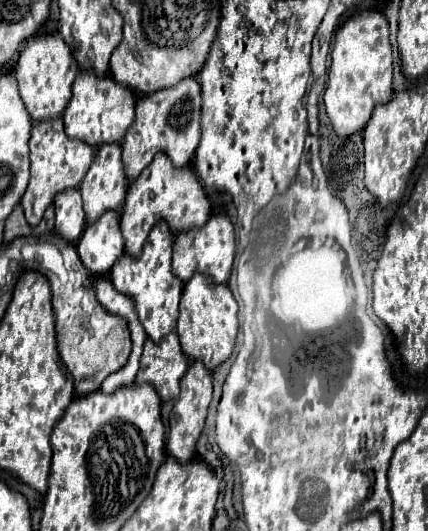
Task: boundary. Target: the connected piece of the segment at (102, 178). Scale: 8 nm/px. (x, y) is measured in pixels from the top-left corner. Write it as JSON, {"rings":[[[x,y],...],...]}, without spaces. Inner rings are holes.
{"rings":[[[103,145],[103,149],[97,149],[93,165],[79,187],[87,223],[95,223],[105,211],[121,209],[127,187],[129,179],[121,165],[121,145]]]}

